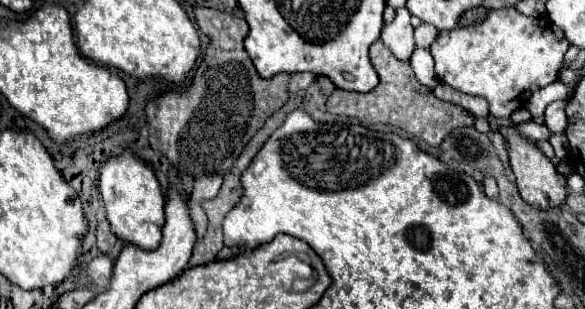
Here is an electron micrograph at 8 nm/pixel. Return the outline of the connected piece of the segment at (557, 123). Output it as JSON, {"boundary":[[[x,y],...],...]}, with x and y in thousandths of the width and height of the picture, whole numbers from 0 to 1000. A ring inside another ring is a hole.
{"boundary":[[[947,327],[947,333],[940,333],[940,340],[933,346],[930,405],[933,405],[944,430],[964,430],[964,417],[968,417],[964,340],[968,340],[968,327]]]}

